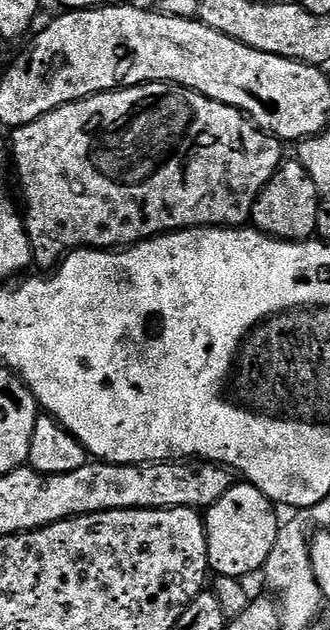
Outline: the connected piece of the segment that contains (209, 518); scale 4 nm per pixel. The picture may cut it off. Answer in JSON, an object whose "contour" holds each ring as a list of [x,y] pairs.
{"contour":[[[249,482],[235,483],[224,498],[205,509],[208,558],[211,569],[218,576],[247,578],[253,572],[261,573],[265,569],[268,554],[272,554],[272,546],[276,546],[276,534],[280,527],[280,519],[274,511],[274,501]]]}

